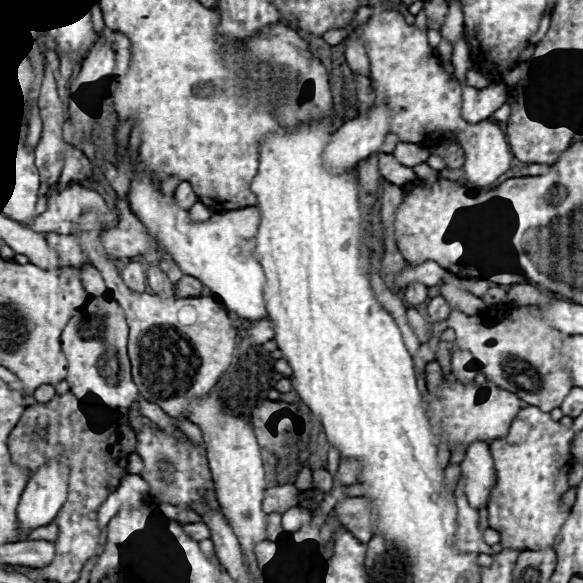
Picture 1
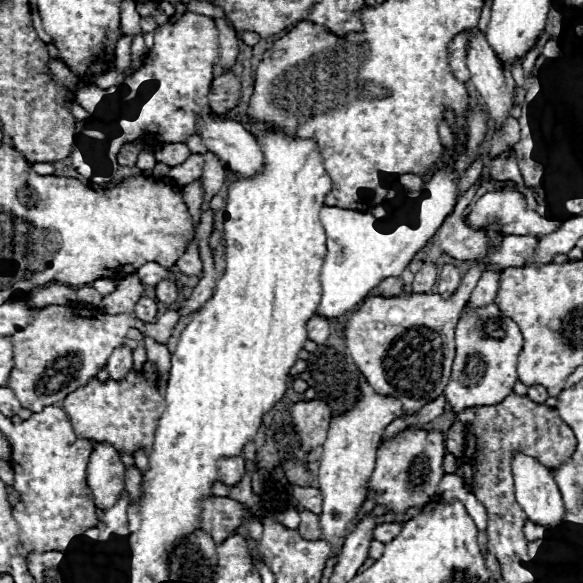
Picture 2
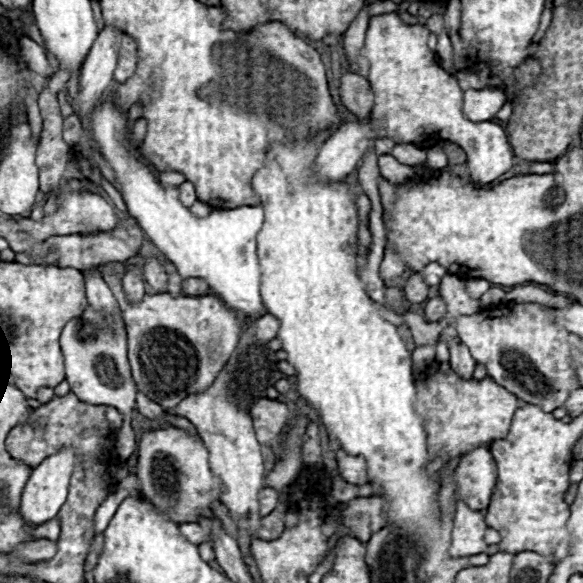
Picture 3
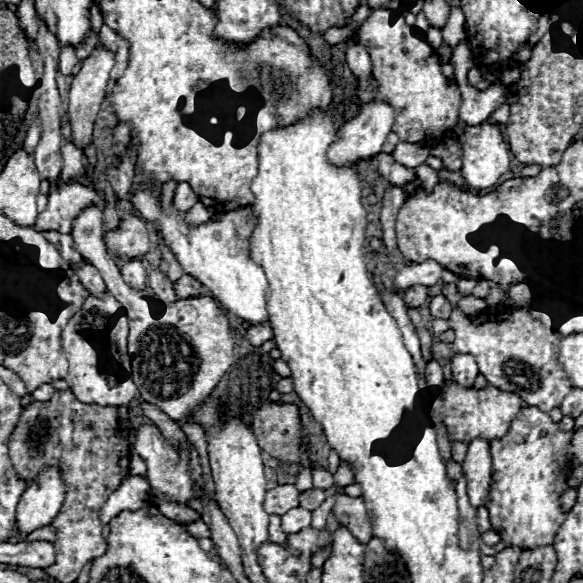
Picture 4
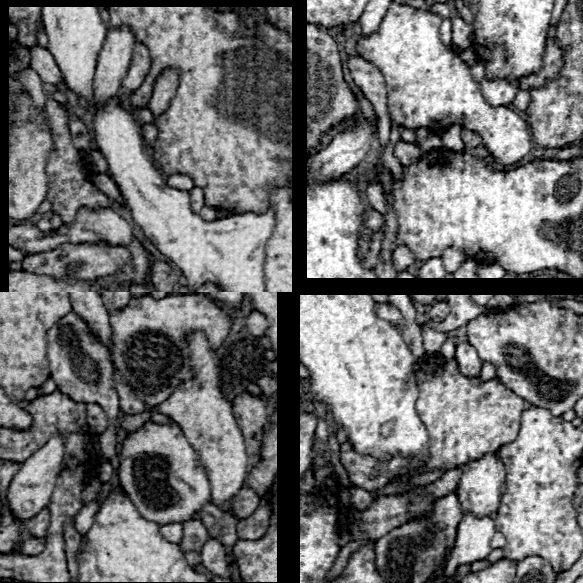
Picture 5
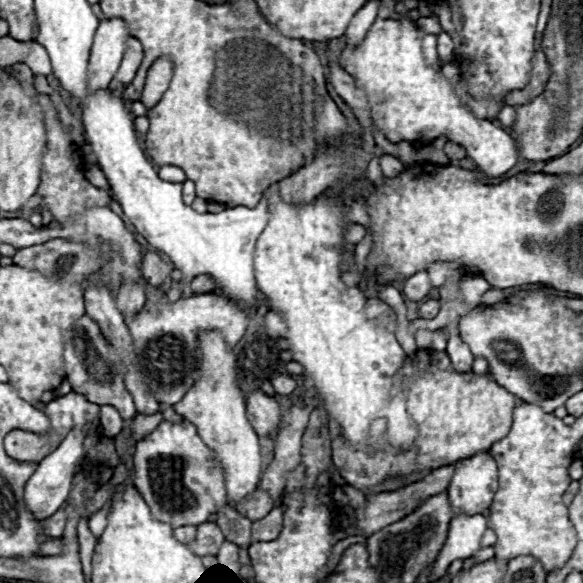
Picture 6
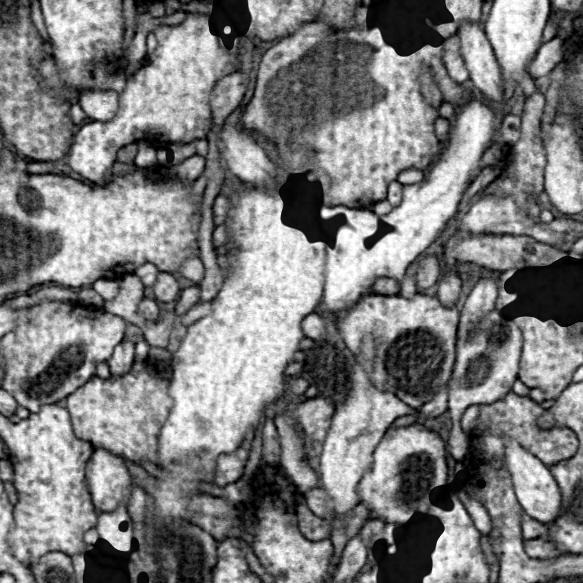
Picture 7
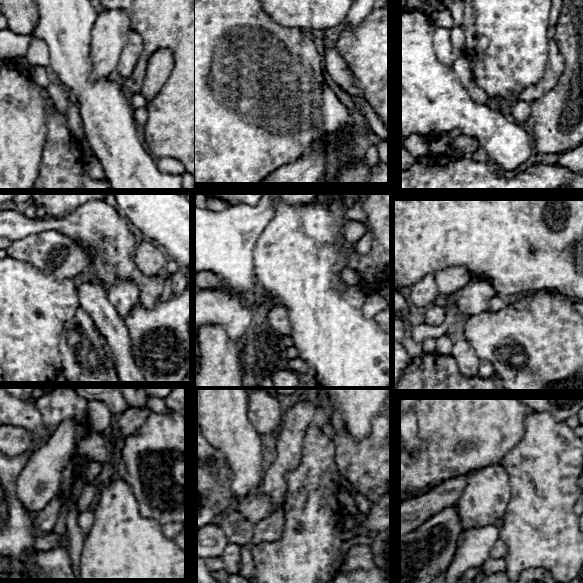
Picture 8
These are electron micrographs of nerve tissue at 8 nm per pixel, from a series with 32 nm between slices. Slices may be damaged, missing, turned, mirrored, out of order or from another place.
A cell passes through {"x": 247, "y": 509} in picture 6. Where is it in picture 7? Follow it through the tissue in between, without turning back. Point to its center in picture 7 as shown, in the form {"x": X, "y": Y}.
{"x": 316, "y": 500}

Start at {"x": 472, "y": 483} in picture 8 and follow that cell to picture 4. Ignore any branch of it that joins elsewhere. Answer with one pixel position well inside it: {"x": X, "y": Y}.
{"x": 478, "y": 467}

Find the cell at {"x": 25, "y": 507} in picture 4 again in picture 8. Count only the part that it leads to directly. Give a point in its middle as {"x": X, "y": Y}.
{"x": 39, "y": 483}

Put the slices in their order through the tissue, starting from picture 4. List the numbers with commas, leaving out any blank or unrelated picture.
4, 1, 2, 3, 7, 5, 6, 8

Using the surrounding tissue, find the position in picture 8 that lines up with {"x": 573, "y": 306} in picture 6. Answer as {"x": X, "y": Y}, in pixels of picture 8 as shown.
{"x": 579, "y": 312}

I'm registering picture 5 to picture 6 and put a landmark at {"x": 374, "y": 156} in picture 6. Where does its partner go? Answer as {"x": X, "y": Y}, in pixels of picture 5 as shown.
{"x": 389, "y": 142}

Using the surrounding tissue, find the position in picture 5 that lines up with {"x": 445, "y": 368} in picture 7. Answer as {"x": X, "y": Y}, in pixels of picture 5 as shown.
{"x": 122, "y": 367}

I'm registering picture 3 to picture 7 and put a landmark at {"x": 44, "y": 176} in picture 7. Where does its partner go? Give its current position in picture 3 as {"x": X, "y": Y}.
{"x": 538, "y": 176}

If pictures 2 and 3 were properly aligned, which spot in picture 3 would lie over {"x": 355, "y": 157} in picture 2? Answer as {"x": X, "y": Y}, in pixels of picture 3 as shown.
{"x": 227, "y": 157}

